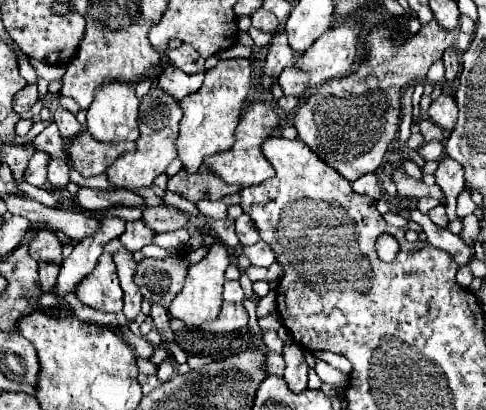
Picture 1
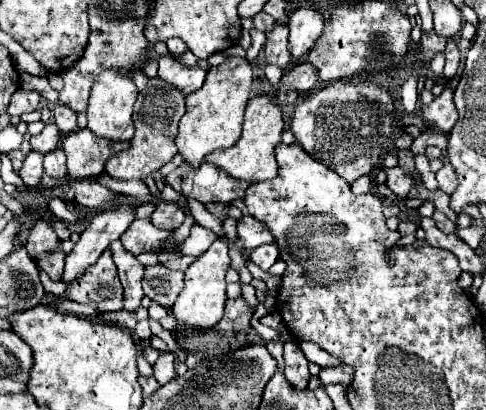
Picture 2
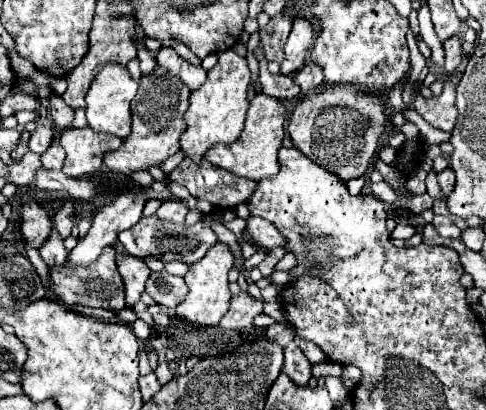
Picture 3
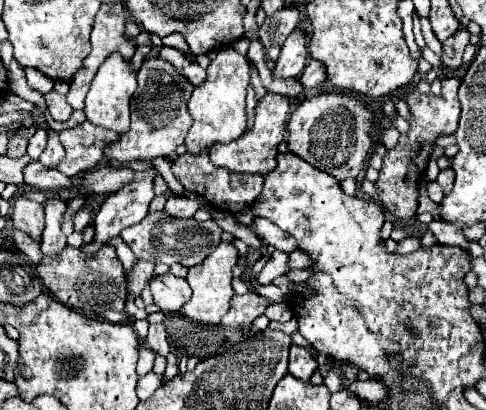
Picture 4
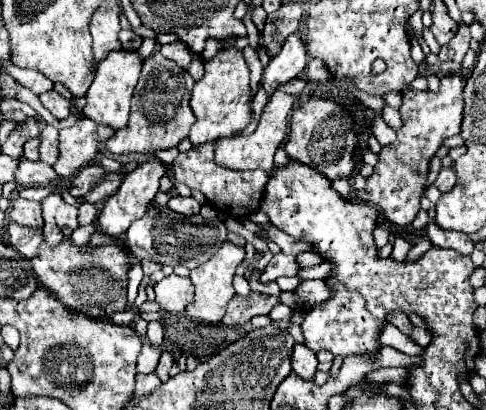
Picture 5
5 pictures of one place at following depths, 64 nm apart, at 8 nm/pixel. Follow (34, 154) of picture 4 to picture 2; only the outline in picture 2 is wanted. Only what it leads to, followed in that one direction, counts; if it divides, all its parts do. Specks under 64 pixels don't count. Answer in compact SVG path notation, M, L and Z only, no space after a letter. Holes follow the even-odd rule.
M48 124L48 126L44 126L44 130L42 130L40 134L36 134L36 136L30 138L30 146L32 146L32 150L36 150L36 152L44 152L44 154L56 150L58 144L60 144L60 134L58 134L56 124Z

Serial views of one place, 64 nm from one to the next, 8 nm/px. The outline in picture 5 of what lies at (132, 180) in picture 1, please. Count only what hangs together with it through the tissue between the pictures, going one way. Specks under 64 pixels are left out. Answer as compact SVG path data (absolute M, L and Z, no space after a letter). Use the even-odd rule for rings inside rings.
M154 52L144 60L140 80L136 84L136 92L132 96L132 110L126 128L116 130L112 140L106 140L106 148L112 154L152 154L156 150L166 150L176 146L182 138L188 136L190 126L196 116L190 108L194 80L188 72L184 72L176 62L164 58L160 52Z

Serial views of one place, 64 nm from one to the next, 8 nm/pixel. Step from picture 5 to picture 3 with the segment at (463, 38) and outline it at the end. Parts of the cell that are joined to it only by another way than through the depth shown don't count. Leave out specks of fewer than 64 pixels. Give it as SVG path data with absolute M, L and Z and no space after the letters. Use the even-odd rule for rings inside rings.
M452 36L444 42L444 52L446 52L444 68L448 72L454 72L458 68L458 64L462 62L462 42L458 40L458 36Z

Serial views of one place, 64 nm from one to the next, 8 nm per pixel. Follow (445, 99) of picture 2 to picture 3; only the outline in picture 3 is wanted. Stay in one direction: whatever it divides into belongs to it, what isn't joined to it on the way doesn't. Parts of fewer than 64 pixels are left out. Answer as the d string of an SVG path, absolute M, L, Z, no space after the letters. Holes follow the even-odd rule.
M444 82L444 90L440 96L424 98L422 94L414 94L412 106L430 126L438 130L452 132L452 128L456 126L458 108L456 108L456 86L452 82Z

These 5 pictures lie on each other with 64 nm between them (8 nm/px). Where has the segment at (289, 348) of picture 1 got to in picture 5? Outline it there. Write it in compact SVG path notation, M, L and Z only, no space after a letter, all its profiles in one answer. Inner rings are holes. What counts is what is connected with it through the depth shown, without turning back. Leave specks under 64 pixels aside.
M296 344L294 346L294 356L292 356L294 372L304 380L312 380L312 376L316 372L316 366L318 366L316 354L312 350L308 350L304 344Z

